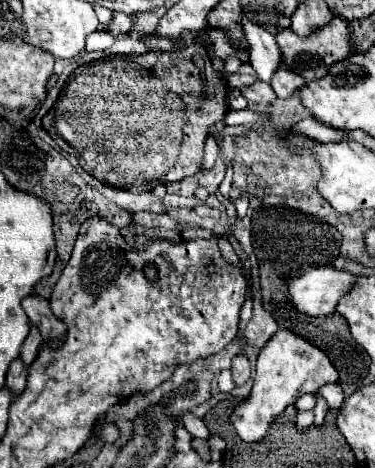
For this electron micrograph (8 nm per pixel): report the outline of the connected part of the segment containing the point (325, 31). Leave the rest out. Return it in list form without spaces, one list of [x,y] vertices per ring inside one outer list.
[[[333,17],[331,23],[327,27],[323,27],[321,31],[313,33],[311,37],[307,39],[301,39],[297,37],[291,29],[281,29],[277,35],[275,35],[281,51],[283,51],[283,65],[293,69],[295,73],[301,73],[307,81],[313,81],[313,79],[321,79],[327,75],[329,67],[337,61],[343,61],[347,57],[351,57],[353,53],[353,47],[355,47],[355,41],[351,37],[351,31],[349,31],[349,21],[341,19],[341,17]]]

